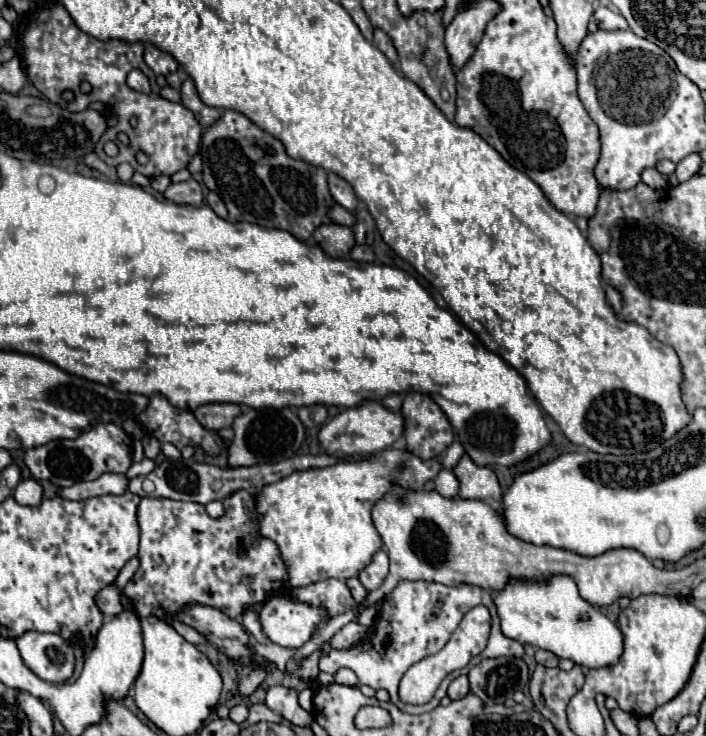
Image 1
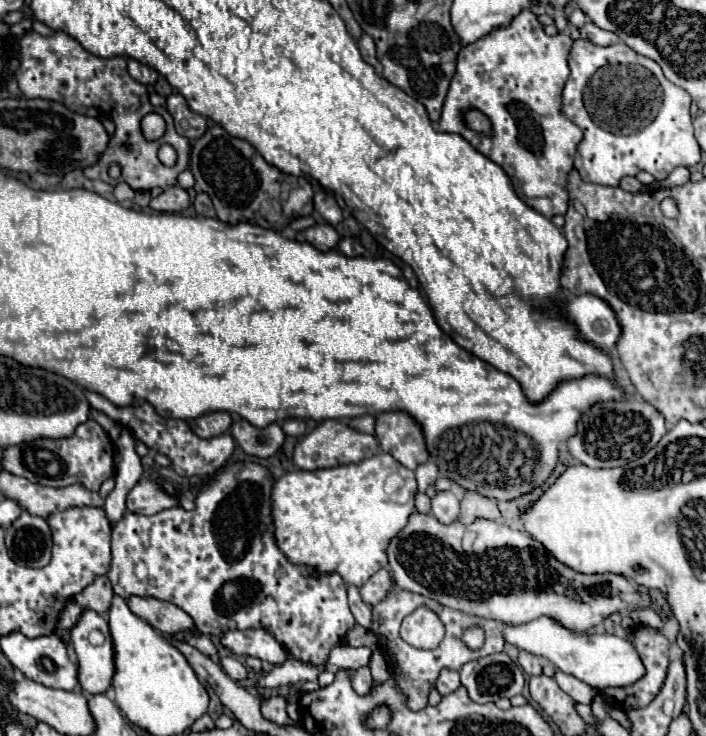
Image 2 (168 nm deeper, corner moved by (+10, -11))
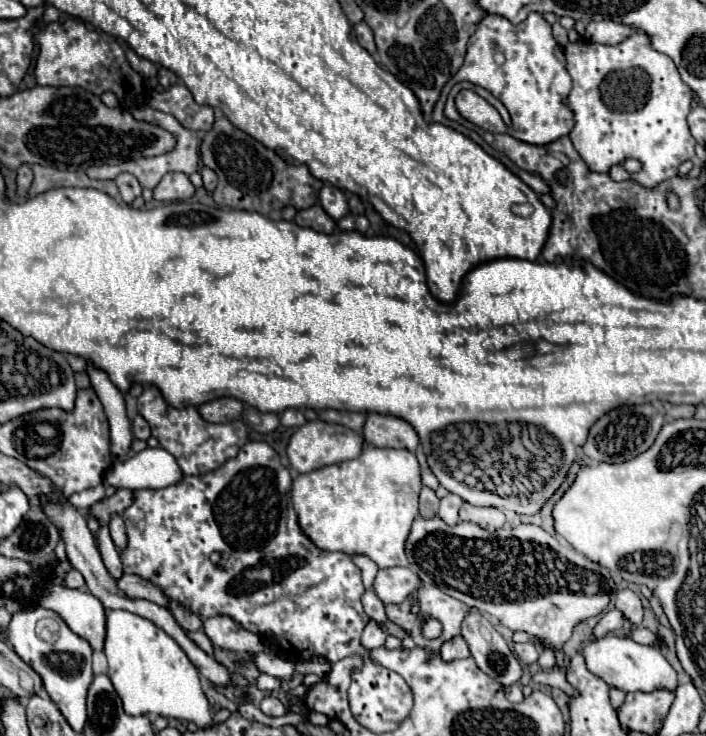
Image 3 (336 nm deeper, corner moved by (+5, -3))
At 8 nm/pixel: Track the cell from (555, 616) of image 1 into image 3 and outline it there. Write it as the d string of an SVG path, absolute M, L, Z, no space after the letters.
M607 634L601 638L591 638L587 646L579 650L585 658L587 670L593 672L595 676L603 678L609 686L631 692L631 690L641 690L641 692L651 692L657 688L677 688L677 674L671 668L671 664L665 660L659 648L655 646L643 646L637 644L631 636L621 636L621 634Z

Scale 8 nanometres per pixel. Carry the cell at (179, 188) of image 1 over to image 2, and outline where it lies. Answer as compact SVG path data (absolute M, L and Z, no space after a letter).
M174 186L174 188L166 188L160 196L152 198L150 208L156 212L182 212L186 210L190 204L190 196L184 188Z

